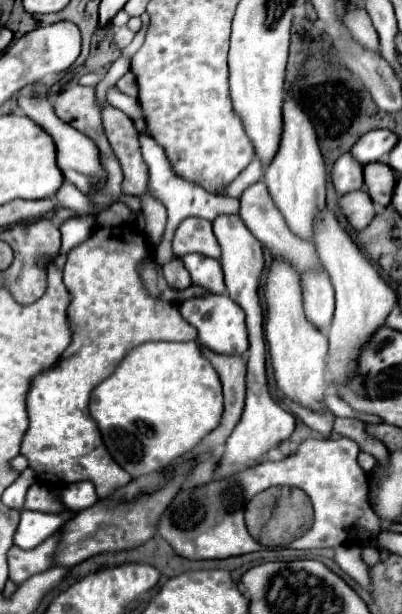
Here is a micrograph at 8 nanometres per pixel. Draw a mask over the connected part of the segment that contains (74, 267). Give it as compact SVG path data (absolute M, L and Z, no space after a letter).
M130 225L96 229L84 243L68 253L64 285L72 297L68 305L72 343L64 353L74 355L60 359L56 365L36 375L26 393L30 427L22 439L20 455L28 459L28 467L38 473L41 483L53 482L55 486L63 486L63 482L92 481L101 499L126 487L132 477L112 461L100 439L100 431L88 413L92 389L114 371L130 349L140 343L196 339L196 329L184 321L178 303L152 299L144 291L142 279L138 277L138 263L148 259L150 253L146 237L136 233L138 231Z

